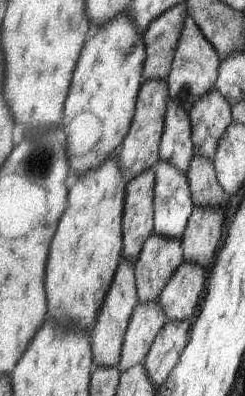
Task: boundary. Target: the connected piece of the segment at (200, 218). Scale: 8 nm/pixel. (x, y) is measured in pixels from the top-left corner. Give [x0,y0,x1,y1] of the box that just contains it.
[179,206,223,271]

